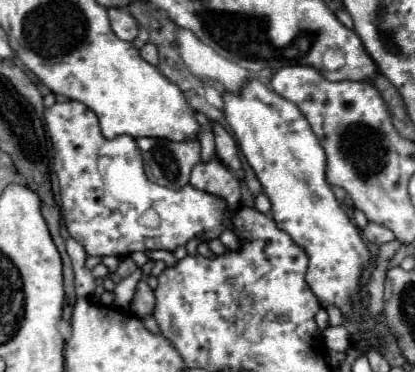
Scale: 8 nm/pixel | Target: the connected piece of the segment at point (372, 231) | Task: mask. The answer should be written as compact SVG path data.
M369 223L363 229L363 235L369 243L375 243L375 245L383 245L383 243L389 243L395 239L395 235L389 229L385 229L383 225L377 225L377 223Z

